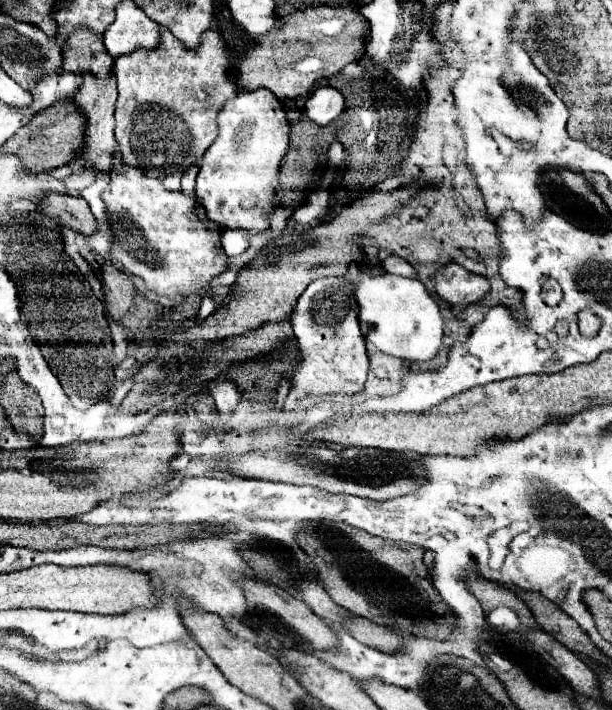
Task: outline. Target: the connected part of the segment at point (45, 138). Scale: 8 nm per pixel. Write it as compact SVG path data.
M61 100L55 102L55 106L39 112L33 116L33 120L23 126L3 148L1 152L13 152L17 154L25 166L29 166L33 172L45 172L55 166L65 166L73 160L75 154L79 154L85 146L85 130L87 130L87 118L83 110L75 104L75 100Z

